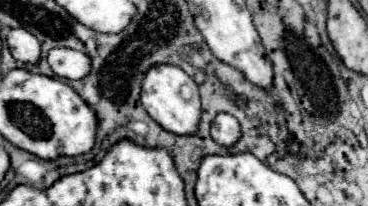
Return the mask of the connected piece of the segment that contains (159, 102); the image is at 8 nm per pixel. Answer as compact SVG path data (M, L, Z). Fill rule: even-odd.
M156 64L156 68L148 68L142 80L140 102L144 110L168 132L174 134L194 134L200 122L200 96L196 82L174 64Z

